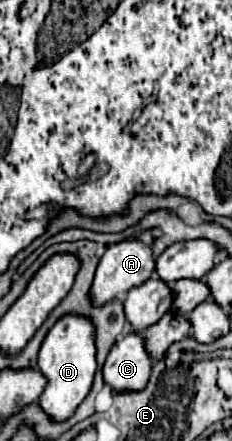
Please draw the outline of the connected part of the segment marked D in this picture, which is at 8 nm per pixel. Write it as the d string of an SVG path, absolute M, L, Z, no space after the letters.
M65 315L61 317L55 327L47 333L41 345L41 357L37 361L39 371L45 375L47 385L45 391L39 395L39 407L49 415L51 421L61 423L73 417L75 409L91 391L93 375L97 369L95 363L95 327L89 319L79 315Z

